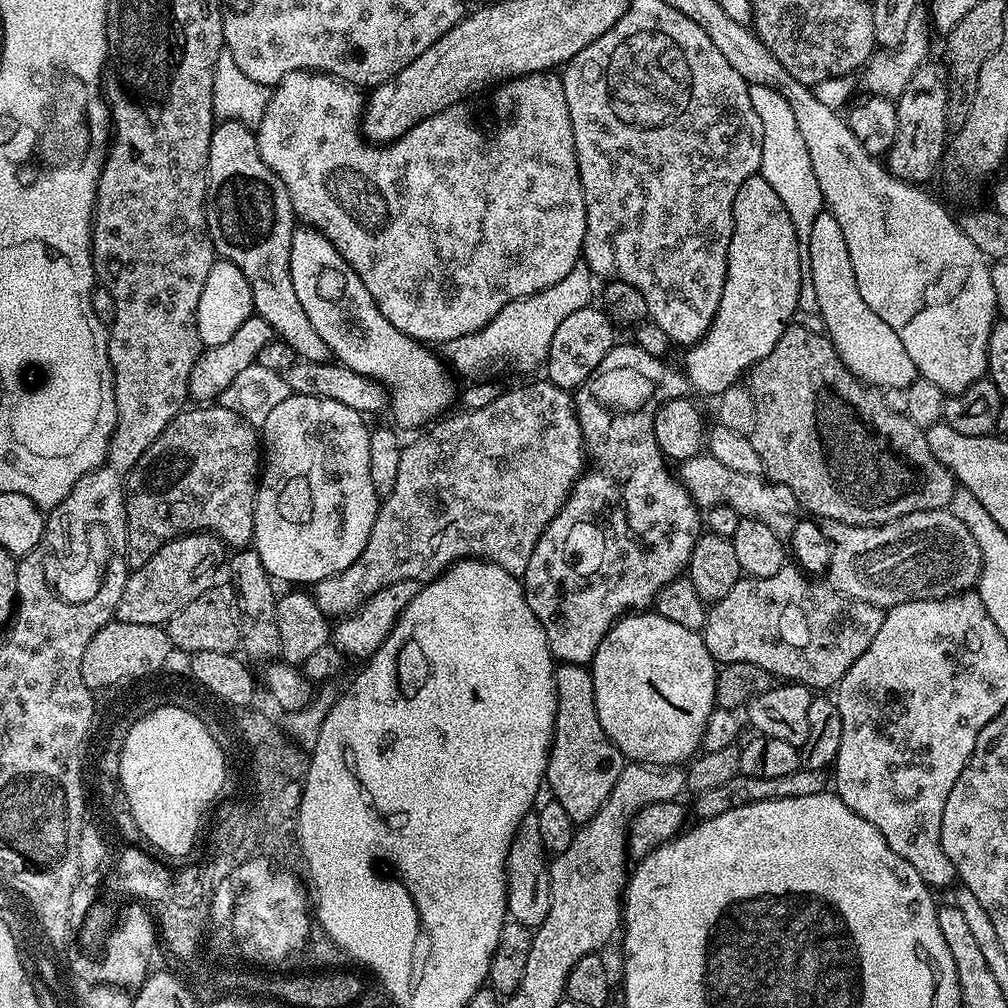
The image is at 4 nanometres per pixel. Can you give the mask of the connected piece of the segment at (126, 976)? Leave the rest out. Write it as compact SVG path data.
M132 902L132 905L125 910L124 913L119 913L118 919L115 921L114 927L109 931L103 945L101 954L97 960L80 960L76 964L76 972L82 979L88 980L93 985L95 984L115 984L125 990L139 989L140 985L148 979L150 975L150 967L148 968L148 955L156 948L158 944L158 928L154 923L153 917L150 915L149 909L143 903Z

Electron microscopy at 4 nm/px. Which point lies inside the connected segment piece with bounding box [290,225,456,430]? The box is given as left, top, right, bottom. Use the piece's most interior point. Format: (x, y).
(334, 298)

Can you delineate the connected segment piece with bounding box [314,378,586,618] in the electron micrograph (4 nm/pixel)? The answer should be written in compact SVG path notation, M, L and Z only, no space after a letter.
M540 378L537 384L524 384L521 388L509 387L498 398L494 398L494 402L490 402L490 406L482 406L482 410L470 410L469 412L460 410L457 413L457 416L445 415L443 419L433 423L424 432L429 431L425 436L420 436L417 440L410 441L409 444L407 441L403 445L402 463L398 465L398 482L394 482L394 490L391 494L379 501L374 526L370 530L370 538L366 542L362 554L358 554L356 561L350 566L346 566L346 570L325 580L319 580L314 585L316 601L325 616L343 618L355 612L357 608L361 608L369 598L378 594L378 590L382 590L386 586L394 586L394 582L435 580L441 572L446 571L453 564L469 558L488 560L492 564L502 566L502 570L506 570L506 574L517 578L523 578L526 574L526 566L530 566L530 554L534 554L534 546L538 546L538 538L542 538L546 526L555 518L558 510L562 510L566 498L576 487L576 482L586 467L584 439L576 417L573 397L565 389L549 384L547 379Z

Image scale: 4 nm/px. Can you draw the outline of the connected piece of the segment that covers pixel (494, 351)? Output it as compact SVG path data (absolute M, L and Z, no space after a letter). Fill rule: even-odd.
M578 263L566 278L562 278L562 282L554 282L554 286L546 290L502 306L502 310L474 334L462 334L462 338L454 338L443 345L443 355L452 360L464 360L464 368L468 372L480 372L499 360L513 360L520 368L536 368L539 364L541 367L548 359L550 342L560 323L570 314L593 303L592 283L594 277L588 265Z

